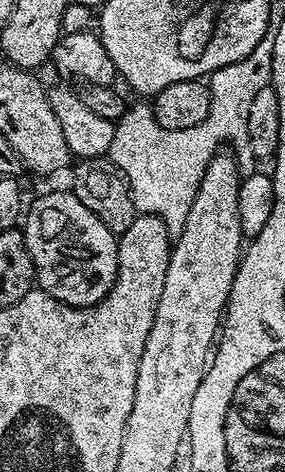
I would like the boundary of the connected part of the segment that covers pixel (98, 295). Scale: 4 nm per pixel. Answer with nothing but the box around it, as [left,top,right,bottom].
[22,191,118,305]

